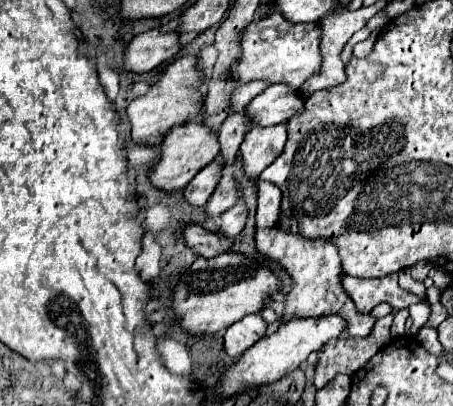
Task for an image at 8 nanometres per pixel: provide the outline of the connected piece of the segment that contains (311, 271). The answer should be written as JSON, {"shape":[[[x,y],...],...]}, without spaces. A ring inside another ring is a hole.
{"shape":[[[258,182],[258,210],[256,210],[256,246],[258,252],[278,260],[284,270],[294,278],[294,286],[284,300],[286,316],[312,318],[326,314],[340,314],[348,320],[346,332],[350,336],[368,336],[376,322],[370,314],[358,314],[346,290],[342,290],[342,268],[338,248],[330,240],[306,240],[300,234],[290,234],[280,230],[280,188],[270,182]]]}

